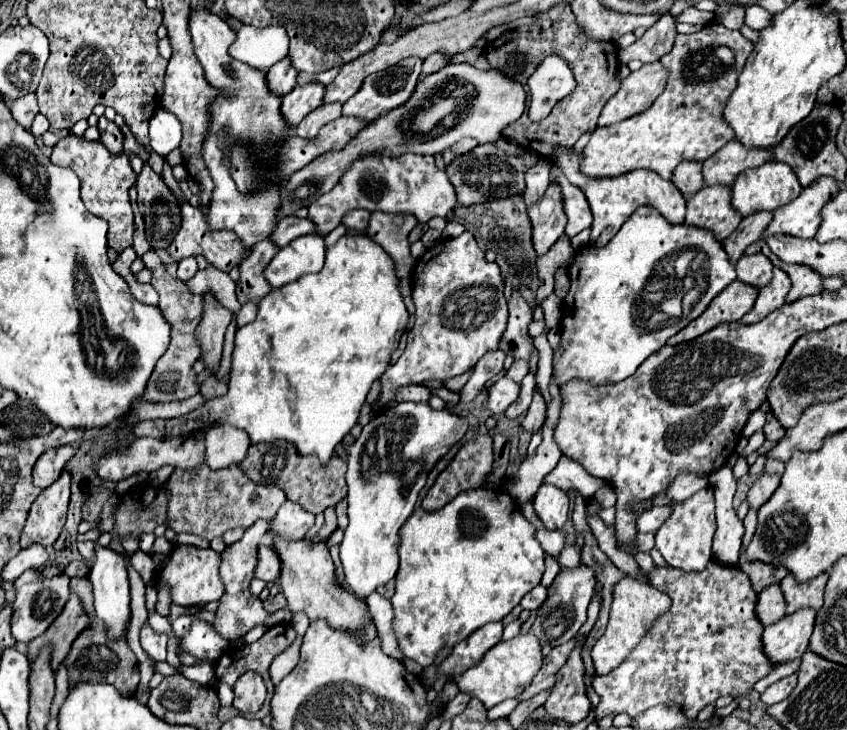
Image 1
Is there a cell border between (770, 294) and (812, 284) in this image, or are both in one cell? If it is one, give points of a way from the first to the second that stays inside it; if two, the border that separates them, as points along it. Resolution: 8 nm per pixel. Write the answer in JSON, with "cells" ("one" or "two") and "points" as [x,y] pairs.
{"cells":"two","points":[[774,267],[782,269],[789,276],[790,279],[790,291],[789,293],[787,293],[785,299],[786,304]]}

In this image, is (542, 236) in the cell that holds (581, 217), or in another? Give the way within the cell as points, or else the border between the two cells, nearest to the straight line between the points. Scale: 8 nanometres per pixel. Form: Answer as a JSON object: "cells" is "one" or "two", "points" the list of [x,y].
{"cells":"two","points":[[550,182],[555,182],[561,188],[563,209],[565,215],[567,216],[564,236]]}

